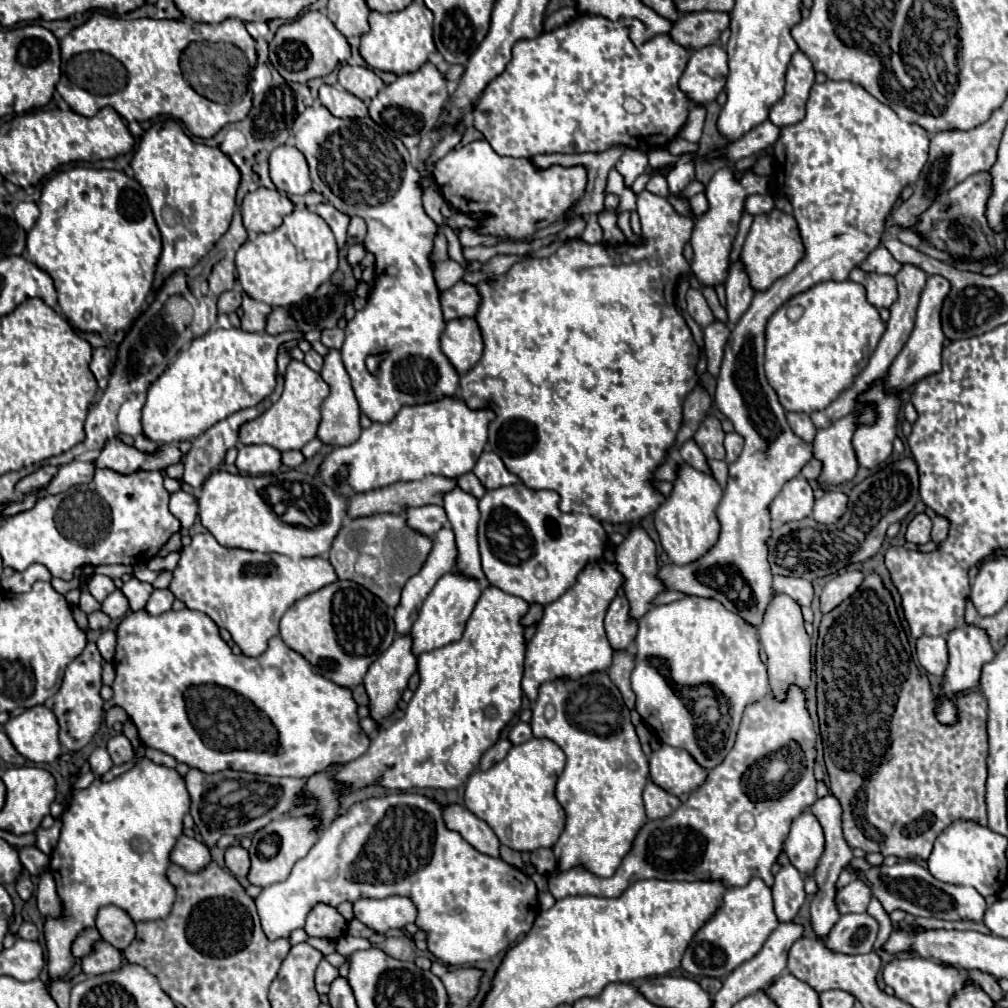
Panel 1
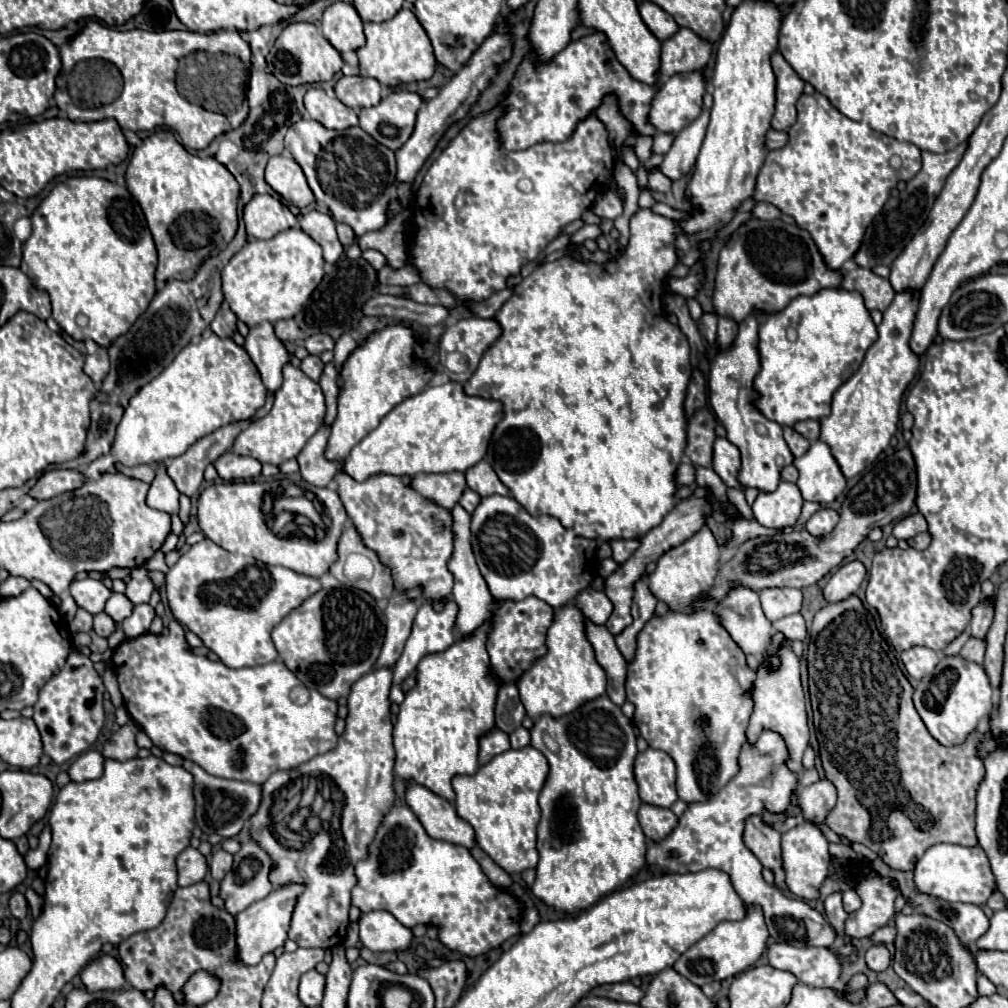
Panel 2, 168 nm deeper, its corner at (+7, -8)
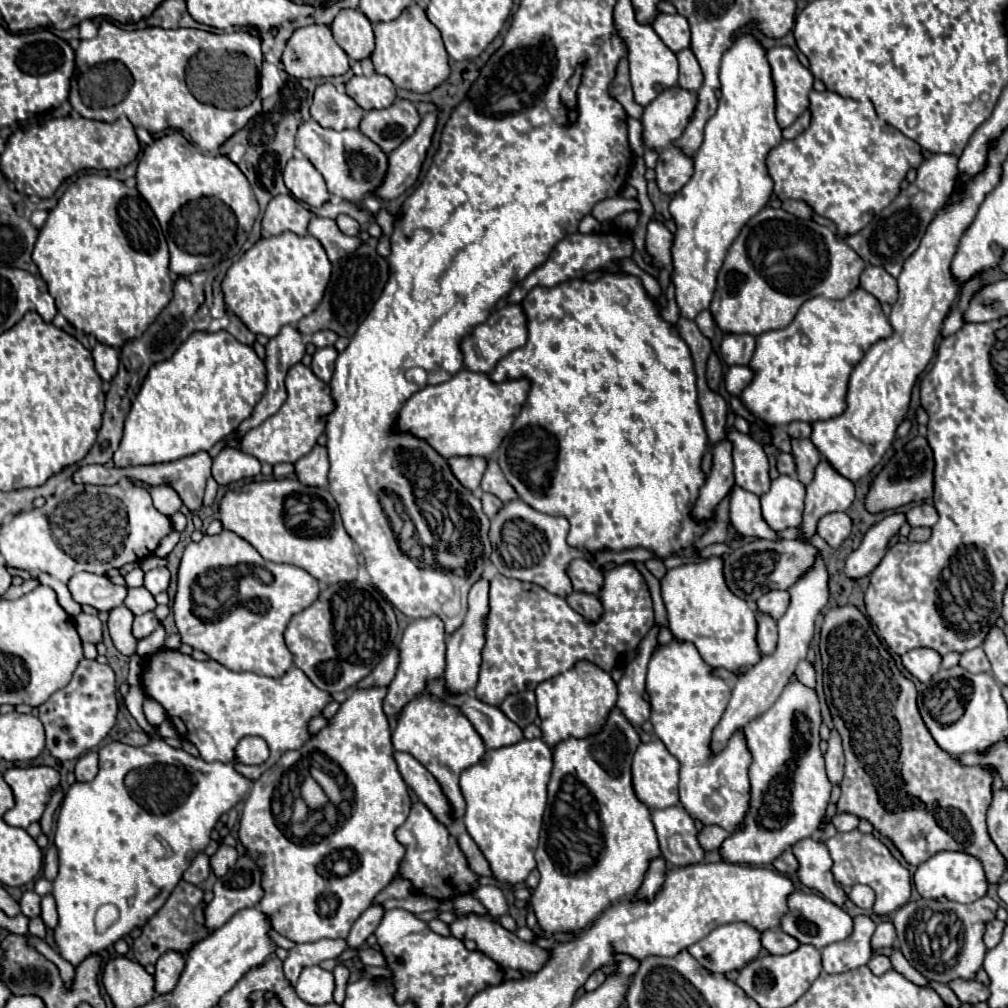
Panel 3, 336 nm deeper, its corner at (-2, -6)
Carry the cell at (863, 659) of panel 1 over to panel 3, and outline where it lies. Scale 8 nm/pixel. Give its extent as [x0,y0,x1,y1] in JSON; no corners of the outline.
[820,605,1006,885]

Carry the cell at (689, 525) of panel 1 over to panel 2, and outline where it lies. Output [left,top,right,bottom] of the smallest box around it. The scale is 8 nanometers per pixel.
[649,523,719,613]

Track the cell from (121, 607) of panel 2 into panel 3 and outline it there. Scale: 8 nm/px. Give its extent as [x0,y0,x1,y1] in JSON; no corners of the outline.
[124,587,156,615]

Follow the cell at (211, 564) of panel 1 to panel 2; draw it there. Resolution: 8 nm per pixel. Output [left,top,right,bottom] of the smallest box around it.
[167,537,321,669]

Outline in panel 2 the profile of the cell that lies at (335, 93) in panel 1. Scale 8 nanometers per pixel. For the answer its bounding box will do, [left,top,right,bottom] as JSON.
[305,87,357,129]

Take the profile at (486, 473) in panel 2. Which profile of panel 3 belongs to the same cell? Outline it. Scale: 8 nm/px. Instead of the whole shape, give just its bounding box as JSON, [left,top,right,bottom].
[482,459,518,503]

